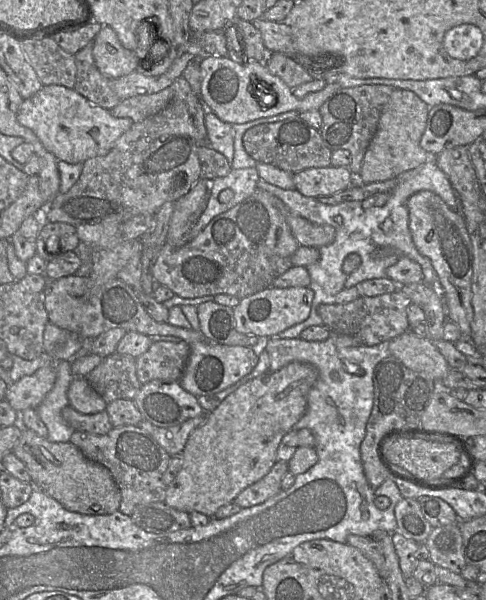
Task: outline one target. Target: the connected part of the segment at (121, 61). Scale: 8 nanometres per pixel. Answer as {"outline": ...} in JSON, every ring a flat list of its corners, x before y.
{"outline":[[102,25,93,40,93,58,99,71,109,79,118,79,136,70,140,60,122,46,116,32]]}

